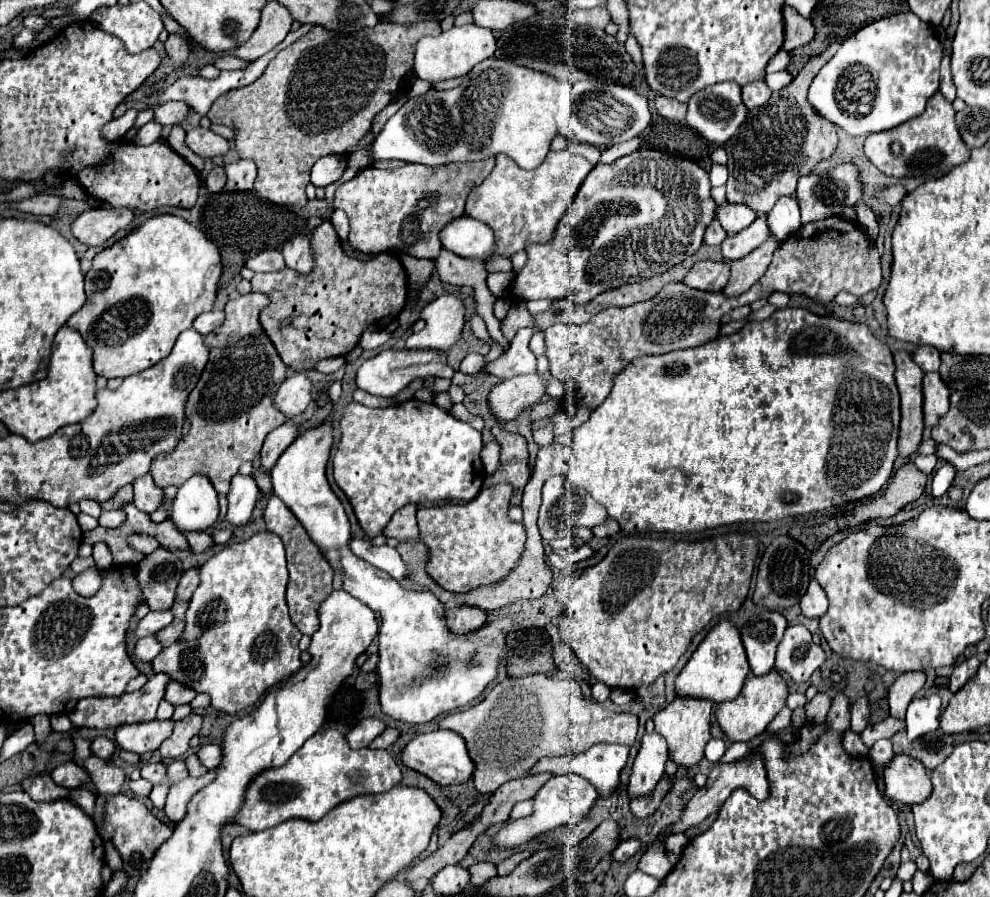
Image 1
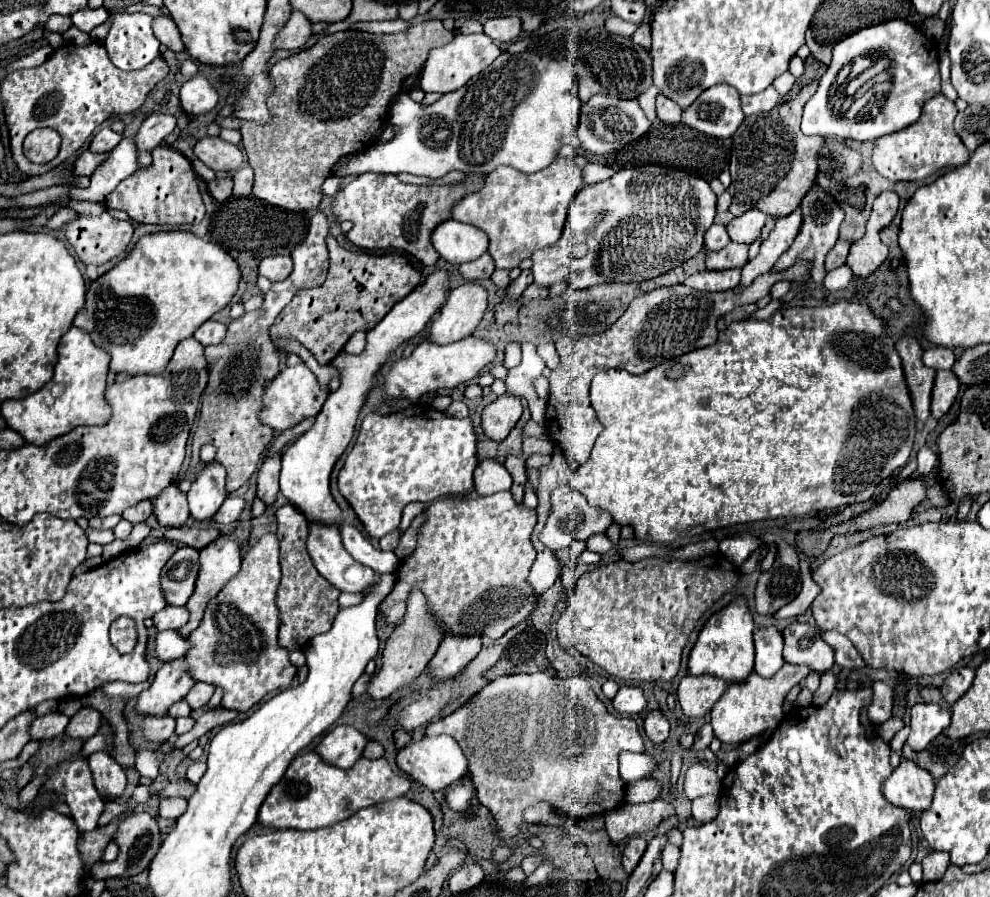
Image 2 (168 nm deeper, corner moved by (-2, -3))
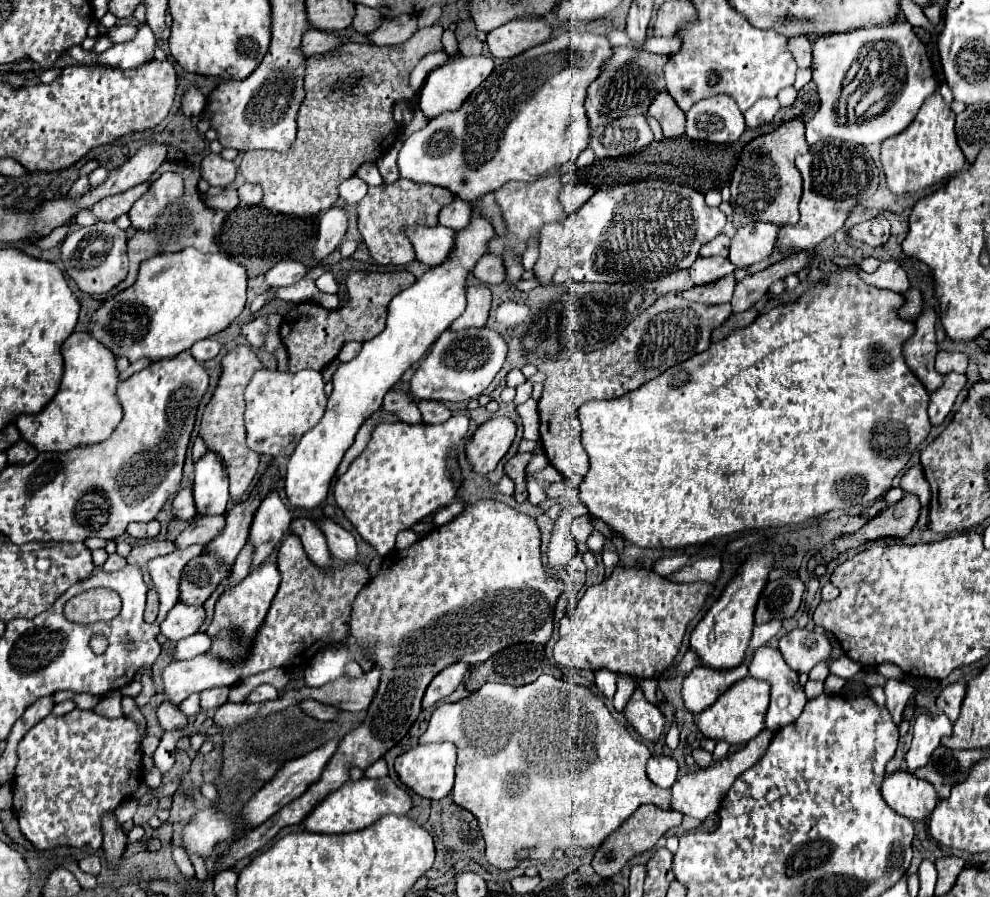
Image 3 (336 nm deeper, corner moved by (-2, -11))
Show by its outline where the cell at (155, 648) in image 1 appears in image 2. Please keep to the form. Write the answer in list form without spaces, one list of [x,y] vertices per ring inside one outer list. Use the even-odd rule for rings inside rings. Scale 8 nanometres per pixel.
[[[166,630],[166,632],[160,632],[156,636],[156,642],[154,642],[154,650],[156,650],[156,658],[160,662],[172,662],[176,658],[182,658],[186,652],[188,652],[188,638],[182,638],[178,636],[176,630]]]

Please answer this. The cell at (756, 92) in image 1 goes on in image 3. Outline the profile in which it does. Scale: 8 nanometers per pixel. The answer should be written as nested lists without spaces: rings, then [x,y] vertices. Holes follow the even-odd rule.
[[[760,98],[760,102],[756,102],[752,108],[748,108],[744,112],[746,126],[756,128],[756,126],[770,122],[774,118],[774,114],[778,112],[778,108],[780,108],[780,104],[776,98]]]

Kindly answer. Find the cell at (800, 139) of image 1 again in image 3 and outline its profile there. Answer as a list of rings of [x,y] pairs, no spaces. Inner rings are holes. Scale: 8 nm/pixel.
[[[800,118],[782,124],[772,134],[758,136],[742,150],[742,156],[738,160],[738,166],[730,182],[730,190],[732,190],[730,204],[734,208],[732,224],[736,228],[742,228],[752,222],[772,222],[776,226],[798,222],[802,176],[794,166],[794,158],[806,152],[808,152],[808,144],[804,138],[804,122]]]

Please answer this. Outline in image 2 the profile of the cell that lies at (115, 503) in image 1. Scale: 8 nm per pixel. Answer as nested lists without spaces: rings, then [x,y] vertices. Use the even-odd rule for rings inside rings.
[[[144,500],[144,502],[138,502],[136,506],[130,506],[128,510],[124,510],[122,518],[126,518],[132,524],[138,524],[138,522],[148,520],[150,514],[152,514],[152,504],[150,504],[150,500]]]

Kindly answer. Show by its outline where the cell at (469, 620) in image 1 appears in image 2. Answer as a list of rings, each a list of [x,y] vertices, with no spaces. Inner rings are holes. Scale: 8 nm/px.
[[[448,634],[440,642],[440,648],[436,650],[428,668],[434,670],[438,676],[454,676],[464,666],[468,666],[470,660],[476,658],[480,648],[482,648],[482,636]]]

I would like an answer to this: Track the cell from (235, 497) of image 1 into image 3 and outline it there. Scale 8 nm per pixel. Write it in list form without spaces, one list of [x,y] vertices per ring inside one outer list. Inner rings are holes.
[[[196,514],[196,518],[188,524],[188,528],[174,540],[174,546],[178,550],[184,550],[192,544],[206,546],[220,530],[224,528],[224,516],[208,516],[208,514]]]

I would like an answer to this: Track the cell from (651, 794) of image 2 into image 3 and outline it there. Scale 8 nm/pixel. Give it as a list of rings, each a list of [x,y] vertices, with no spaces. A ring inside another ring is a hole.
[[[760,732],[756,738],[752,738],[752,742],[746,744],[746,748],[740,748],[732,754],[728,754],[726,758],[718,760],[716,764],[708,766],[708,768],[702,768],[702,770],[696,770],[696,772],[690,772],[686,776],[680,776],[674,786],[672,786],[672,808],[686,814],[686,816],[692,816],[696,820],[706,820],[712,812],[718,810],[724,794],[730,790],[732,782],[738,778],[740,772],[748,770],[756,760],[760,760],[766,752],[766,746],[770,744],[774,734],[766,734],[766,732]]]

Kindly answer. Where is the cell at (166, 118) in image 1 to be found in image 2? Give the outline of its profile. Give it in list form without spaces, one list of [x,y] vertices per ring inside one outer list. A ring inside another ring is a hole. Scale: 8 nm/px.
[[[152,114],[144,120],[136,134],[136,146],[140,150],[152,150],[162,144],[162,140],[176,128],[176,118],[172,114]]]

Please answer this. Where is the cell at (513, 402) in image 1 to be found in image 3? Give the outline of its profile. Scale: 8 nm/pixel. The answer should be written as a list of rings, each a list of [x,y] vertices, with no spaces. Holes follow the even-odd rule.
[[[490,418],[476,428],[470,442],[466,444],[466,460],[478,474],[492,472],[502,456],[508,452],[516,436],[516,424],[510,418]]]

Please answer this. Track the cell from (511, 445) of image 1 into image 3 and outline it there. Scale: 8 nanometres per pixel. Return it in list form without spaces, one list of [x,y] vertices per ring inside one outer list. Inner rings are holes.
[[[526,452],[526,454],[516,454],[514,458],[510,458],[506,464],[504,464],[504,472],[514,480],[516,484],[516,492],[514,492],[514,498],[516,502],[524,502],[528,498],[528,492],[526,492],[526,464],[530,462],[532,454]]]

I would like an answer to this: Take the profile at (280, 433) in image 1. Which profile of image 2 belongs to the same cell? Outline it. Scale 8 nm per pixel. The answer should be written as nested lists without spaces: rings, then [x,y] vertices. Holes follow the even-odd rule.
[[[280,452],[268,456],[258,470],[258,498],[272,504],[278,494],[278,474],[280,474]]]

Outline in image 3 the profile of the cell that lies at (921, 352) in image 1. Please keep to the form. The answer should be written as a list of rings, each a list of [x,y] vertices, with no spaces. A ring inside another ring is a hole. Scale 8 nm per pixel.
[[[938,352],[936,356],[936,370],[940,374],[958,372],[964,374],[968,368],[968,354],[964,352]]]

